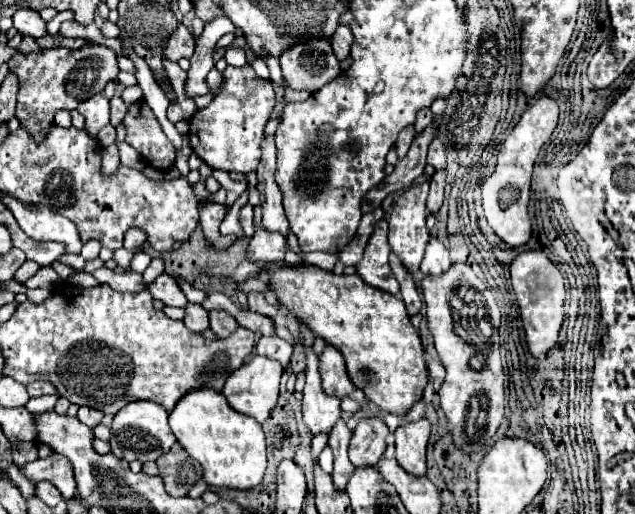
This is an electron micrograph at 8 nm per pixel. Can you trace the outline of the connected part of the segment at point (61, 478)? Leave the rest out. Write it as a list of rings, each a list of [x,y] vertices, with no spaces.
[[[54,452],[48,458],[40,458],[40,460],[34,460],[34,462],[20,466],[20,472],[32,484],[36,484],[40,480],[52,482],[64,498],[76,496],[74,472],[72,472],[72,464],[70,464],[70,460],[66,460],[66,456],[60,456]]]

